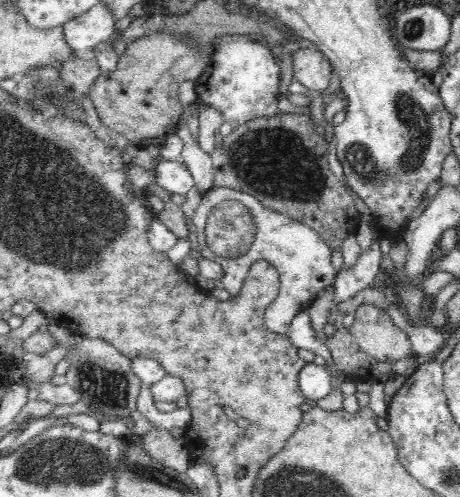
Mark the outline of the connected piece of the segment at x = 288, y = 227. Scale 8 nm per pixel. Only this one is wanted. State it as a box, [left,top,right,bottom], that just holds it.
[192,186,339,334]

